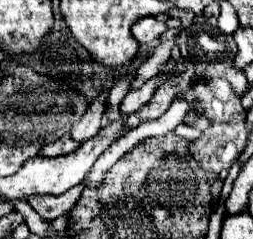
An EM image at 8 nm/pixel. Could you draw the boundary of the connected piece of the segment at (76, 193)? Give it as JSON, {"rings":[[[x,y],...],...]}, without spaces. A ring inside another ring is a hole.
{"rings":[[[86,179],[62,195],[32,195],[32,197],[28,197],[28,203],[42,219],[52,221],[52,219],[68,213],[76,205],[76,201],[80,199],[80,193],[84,189],[86,189]]]}

